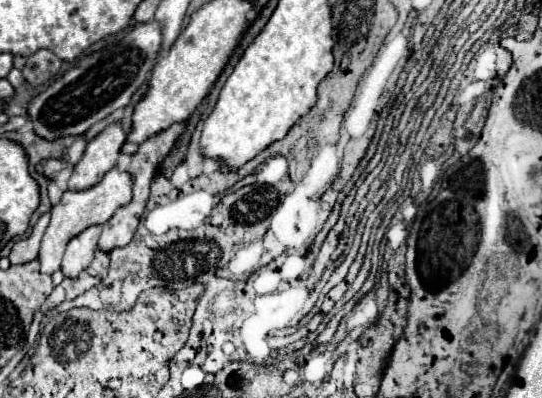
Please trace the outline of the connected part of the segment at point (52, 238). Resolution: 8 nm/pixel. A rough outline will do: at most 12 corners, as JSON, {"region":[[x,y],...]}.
{"region":[[132,175],[66,191],[40,243],[40,271],[60,269],[72,237],[132,199]]}

